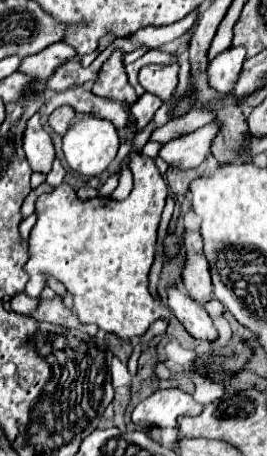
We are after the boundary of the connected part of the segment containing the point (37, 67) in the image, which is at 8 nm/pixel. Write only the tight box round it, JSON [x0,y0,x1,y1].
[20,43,78,79]

